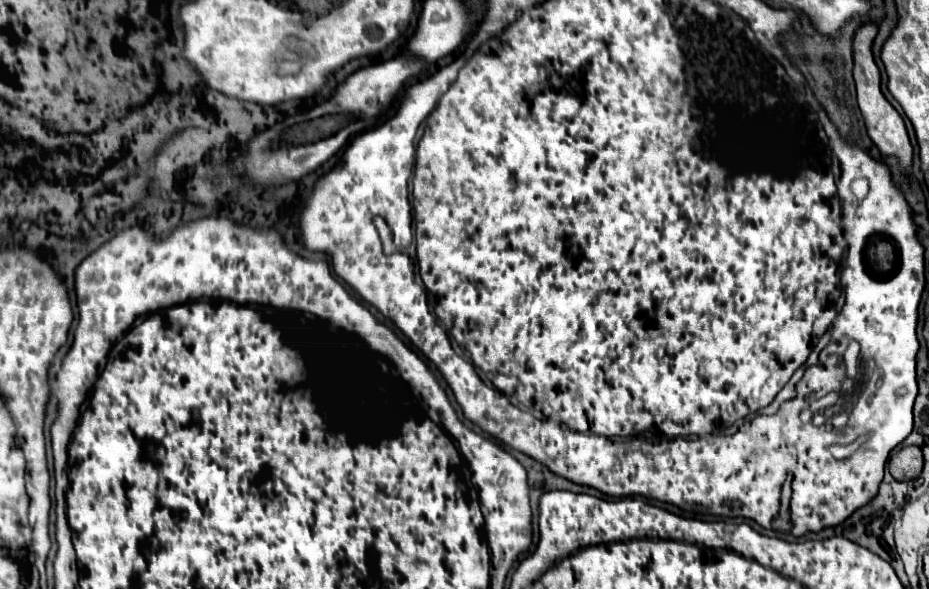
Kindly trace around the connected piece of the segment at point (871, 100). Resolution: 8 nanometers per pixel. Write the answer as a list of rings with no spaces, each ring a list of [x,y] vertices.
[[[866,24],[854,36],[854,80],[856,80],[856,90],[858,90],[858,106],[864,116],[868,136],[878,146],[882,156],[892,156],[898,160],[900,172],[906,178],[908,170],[912,166],[912,144],[910,144],[904,120],[880,92],[880,72],[878,72],[878,66],[872,56],[872,42],[874,42],[876,32],[878,32],[876,24]]]

